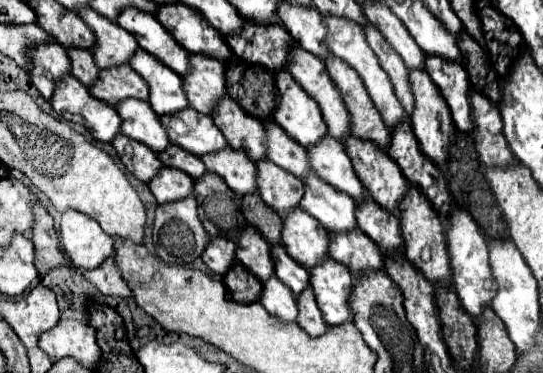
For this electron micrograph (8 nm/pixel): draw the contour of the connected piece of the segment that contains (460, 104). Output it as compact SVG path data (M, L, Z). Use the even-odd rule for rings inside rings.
M425 57L425 71L445 97L457 129L463 133L471 133L475 129L475 123L469 99L471 85L465 67L451 65L449 61L439 61L439 57Z

